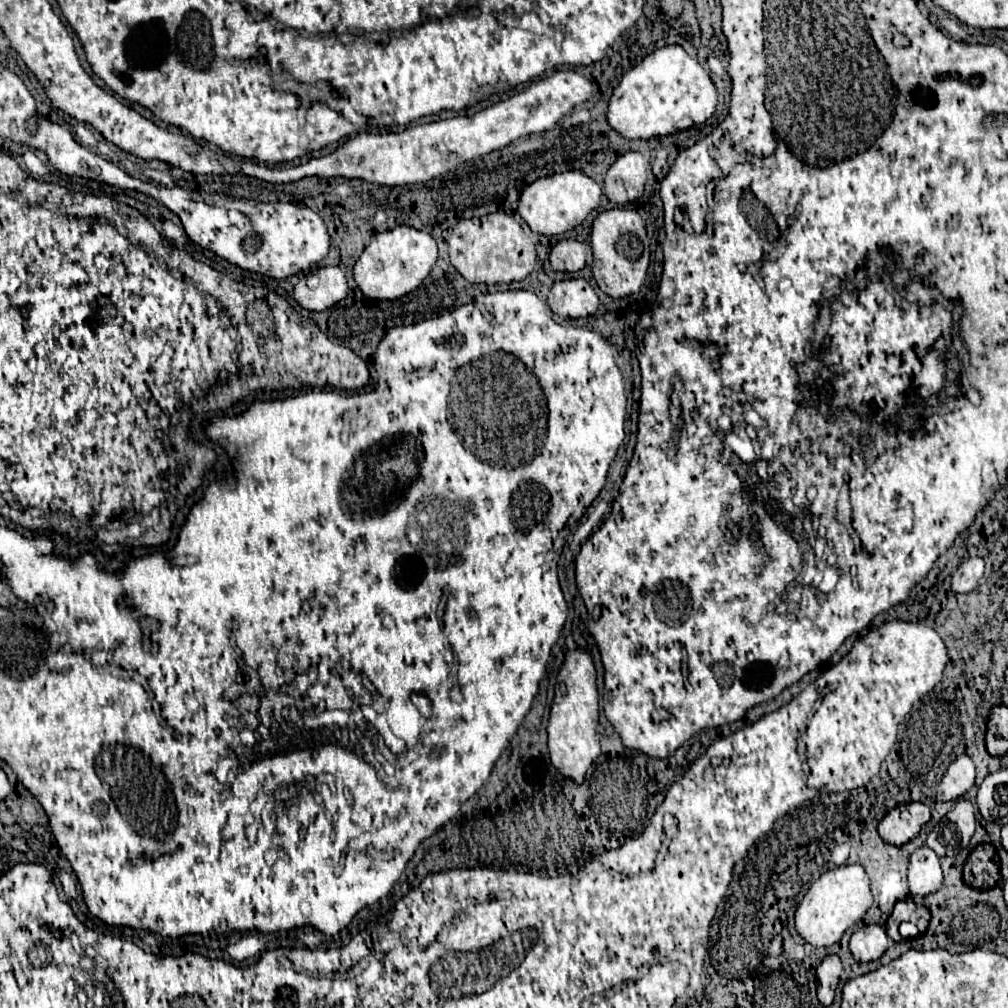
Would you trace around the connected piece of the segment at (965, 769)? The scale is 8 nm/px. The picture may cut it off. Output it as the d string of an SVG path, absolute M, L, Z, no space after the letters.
M958 756L936 788L936 800L950 802L964 796L974 786L974 762L968 756Z

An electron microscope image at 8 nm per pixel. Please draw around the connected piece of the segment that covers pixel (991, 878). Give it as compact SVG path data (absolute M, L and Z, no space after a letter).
M980 844L976 850L968 856L964 864L964 880L972 888L978 890L990 890L996 886L1000 874L998 874L998 854L992 844Z

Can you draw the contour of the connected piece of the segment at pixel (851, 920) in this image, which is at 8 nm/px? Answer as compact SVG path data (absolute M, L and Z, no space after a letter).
M838 866L822 874L808 890L796 910L796 930L812 946L832 946L842 934L852 928L872 906L870 880L862 866Z

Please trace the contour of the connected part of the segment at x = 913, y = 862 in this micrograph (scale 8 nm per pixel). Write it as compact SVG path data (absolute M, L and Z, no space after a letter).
M928 846L918 848L910 856L908 886L914 898L924 898L942 886L942 868L938 856Z

